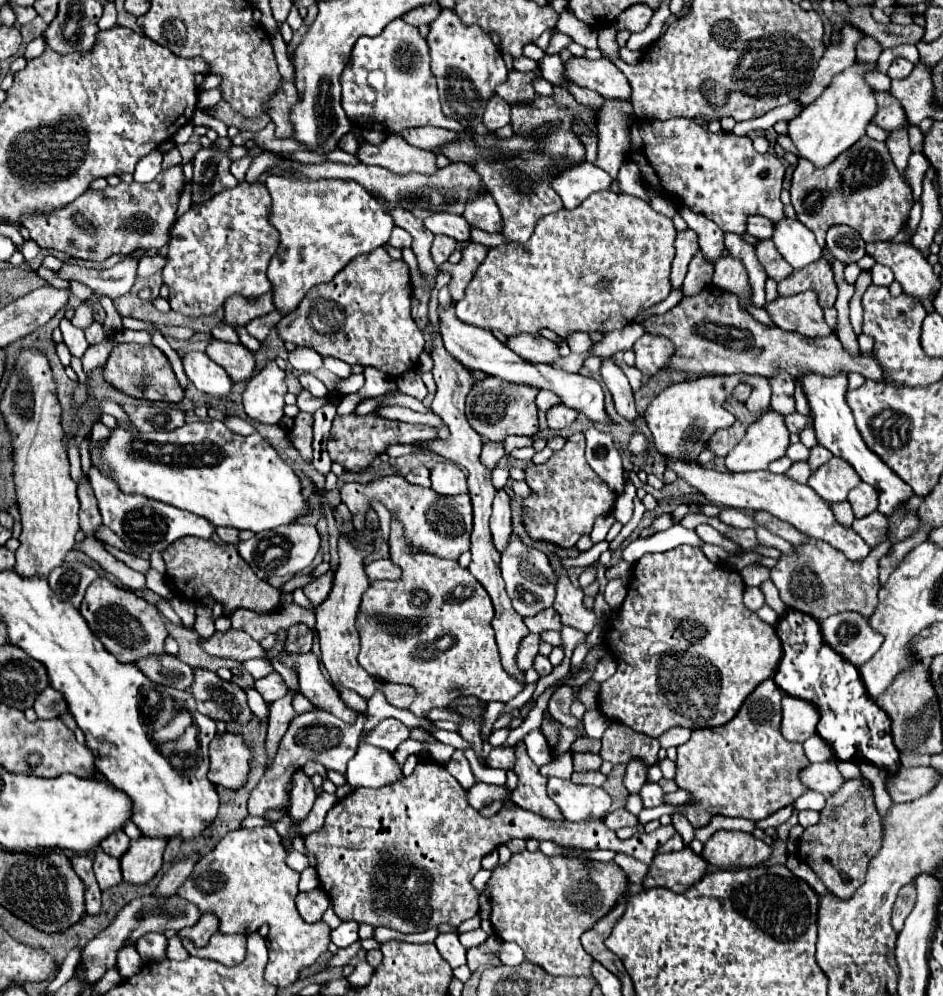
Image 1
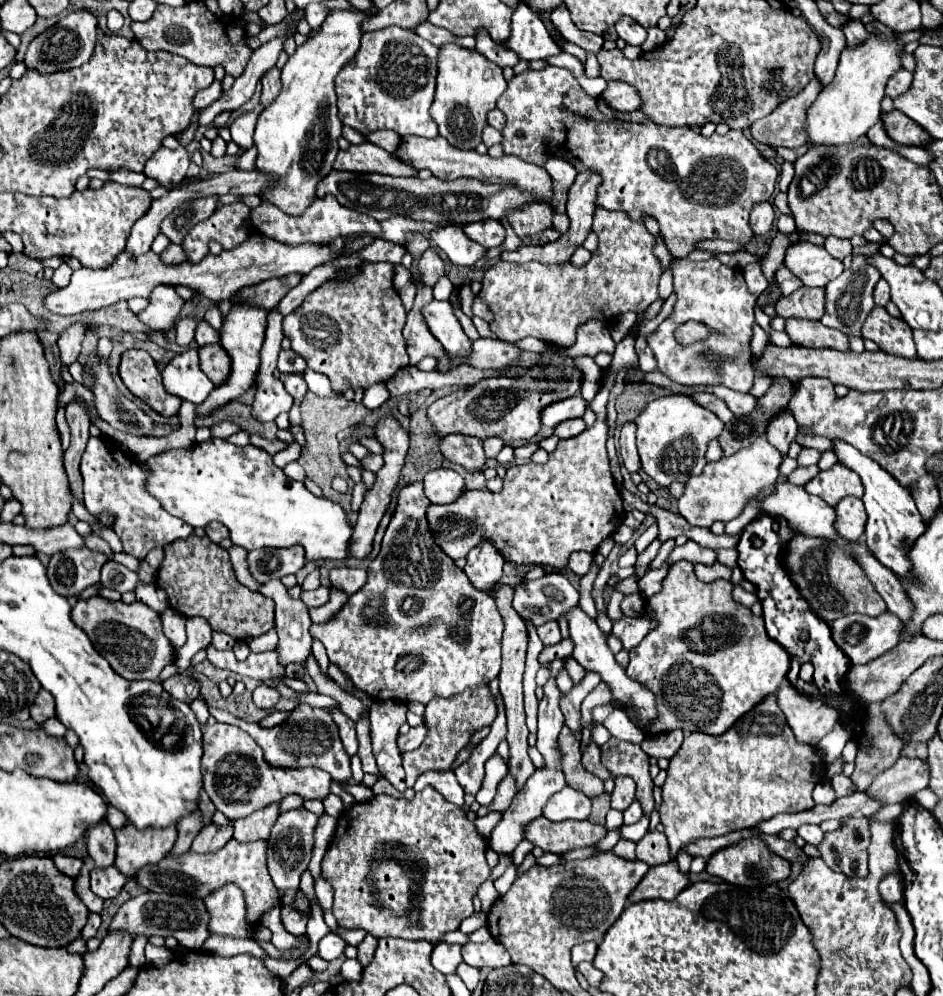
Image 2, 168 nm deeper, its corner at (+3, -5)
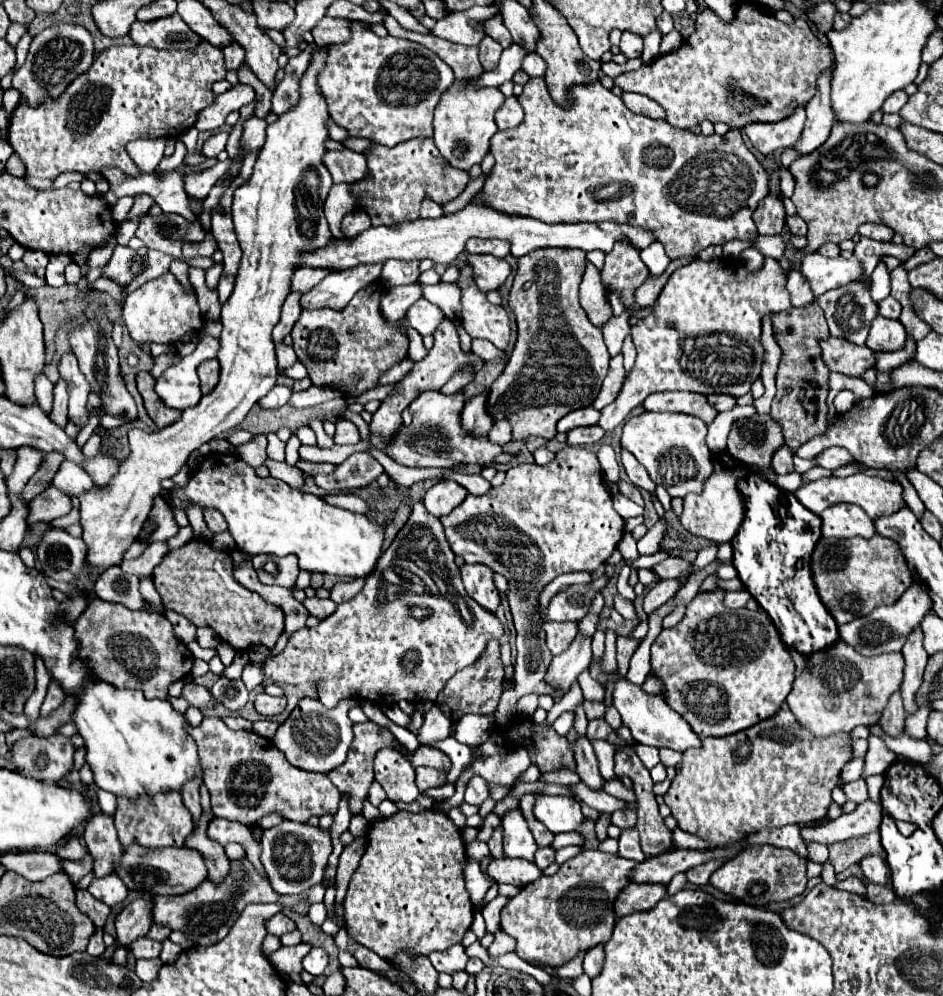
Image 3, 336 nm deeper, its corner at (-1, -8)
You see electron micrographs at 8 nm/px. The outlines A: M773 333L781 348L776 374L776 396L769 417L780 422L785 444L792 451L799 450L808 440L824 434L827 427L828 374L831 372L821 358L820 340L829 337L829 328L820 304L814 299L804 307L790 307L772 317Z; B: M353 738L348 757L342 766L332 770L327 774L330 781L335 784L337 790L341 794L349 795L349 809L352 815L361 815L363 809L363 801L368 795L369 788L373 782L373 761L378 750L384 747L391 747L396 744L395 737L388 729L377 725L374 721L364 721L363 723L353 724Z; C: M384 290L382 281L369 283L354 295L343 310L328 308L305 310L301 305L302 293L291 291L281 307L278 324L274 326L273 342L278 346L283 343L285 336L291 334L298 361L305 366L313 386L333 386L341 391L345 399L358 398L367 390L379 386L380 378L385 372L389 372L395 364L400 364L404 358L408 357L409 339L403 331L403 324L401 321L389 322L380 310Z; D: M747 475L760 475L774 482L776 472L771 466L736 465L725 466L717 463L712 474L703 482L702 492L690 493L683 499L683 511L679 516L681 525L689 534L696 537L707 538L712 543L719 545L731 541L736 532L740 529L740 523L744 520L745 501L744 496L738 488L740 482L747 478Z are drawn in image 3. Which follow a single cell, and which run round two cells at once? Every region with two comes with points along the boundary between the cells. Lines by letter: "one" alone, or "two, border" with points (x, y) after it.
A: one
B: one
C: two, border (302, 308), (297, 320), (291, 327), (291, 333)
D: one

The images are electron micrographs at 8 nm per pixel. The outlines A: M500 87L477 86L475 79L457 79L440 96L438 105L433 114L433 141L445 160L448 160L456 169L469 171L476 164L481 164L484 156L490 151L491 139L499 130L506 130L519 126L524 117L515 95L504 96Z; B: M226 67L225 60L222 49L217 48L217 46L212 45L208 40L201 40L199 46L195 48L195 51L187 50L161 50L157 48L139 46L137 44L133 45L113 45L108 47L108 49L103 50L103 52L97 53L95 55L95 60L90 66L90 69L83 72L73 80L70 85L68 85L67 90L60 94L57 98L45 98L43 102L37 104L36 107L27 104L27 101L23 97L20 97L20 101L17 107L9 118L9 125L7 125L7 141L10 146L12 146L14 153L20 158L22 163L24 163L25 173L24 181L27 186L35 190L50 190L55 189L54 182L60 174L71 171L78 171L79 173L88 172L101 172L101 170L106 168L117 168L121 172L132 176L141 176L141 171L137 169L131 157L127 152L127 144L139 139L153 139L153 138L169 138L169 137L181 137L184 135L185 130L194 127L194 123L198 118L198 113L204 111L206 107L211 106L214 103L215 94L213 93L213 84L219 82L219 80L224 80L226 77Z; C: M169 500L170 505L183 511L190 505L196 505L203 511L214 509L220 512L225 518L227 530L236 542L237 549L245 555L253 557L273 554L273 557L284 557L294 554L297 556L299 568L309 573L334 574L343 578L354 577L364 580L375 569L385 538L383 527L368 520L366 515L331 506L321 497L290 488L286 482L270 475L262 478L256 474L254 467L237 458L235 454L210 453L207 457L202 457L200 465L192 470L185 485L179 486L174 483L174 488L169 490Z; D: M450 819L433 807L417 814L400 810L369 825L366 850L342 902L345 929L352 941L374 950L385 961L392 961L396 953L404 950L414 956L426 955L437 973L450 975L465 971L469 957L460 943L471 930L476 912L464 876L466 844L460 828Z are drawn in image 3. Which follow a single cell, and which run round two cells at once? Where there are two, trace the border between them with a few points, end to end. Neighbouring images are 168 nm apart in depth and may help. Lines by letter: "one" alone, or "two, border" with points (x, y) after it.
A: two, border (507, 97), (494, 114), (494, 120), (499, 129)
B: one
C: one
D: two, border (459, 943), (455, 943), (446, 949), (432, 951), (427, 957)

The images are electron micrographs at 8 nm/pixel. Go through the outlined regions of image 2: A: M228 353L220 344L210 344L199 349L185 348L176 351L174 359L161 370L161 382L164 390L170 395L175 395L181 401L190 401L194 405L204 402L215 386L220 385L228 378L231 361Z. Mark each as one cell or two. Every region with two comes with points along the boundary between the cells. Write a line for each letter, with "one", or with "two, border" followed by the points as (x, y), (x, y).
A: two, border (199, 349), (197, 351), (199, 369), (215, 385)

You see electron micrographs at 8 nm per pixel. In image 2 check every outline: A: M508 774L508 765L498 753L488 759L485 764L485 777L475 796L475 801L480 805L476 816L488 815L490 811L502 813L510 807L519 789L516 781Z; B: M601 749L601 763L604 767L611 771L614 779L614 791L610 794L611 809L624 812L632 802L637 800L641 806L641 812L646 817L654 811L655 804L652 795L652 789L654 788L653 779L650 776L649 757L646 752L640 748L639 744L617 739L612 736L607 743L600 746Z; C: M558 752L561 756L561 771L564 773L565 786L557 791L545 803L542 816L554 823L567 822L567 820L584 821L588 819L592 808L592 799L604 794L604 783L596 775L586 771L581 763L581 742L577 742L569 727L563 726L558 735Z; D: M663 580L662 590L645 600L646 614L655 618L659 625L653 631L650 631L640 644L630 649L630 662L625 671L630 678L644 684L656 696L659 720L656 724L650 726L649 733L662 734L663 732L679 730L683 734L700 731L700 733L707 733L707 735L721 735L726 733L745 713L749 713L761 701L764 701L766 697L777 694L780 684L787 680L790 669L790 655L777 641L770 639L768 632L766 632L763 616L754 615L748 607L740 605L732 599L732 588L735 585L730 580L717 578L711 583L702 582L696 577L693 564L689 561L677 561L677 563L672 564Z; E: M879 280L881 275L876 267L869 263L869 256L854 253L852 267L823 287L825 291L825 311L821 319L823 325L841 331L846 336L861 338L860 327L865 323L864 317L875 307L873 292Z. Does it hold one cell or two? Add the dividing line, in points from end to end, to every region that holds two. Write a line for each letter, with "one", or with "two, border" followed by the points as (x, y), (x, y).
A: two, border (507, 774), (499, 783), (492, 800), (488, 804), (480, 806)
B: two, border (614, 777), (617, 775), (627, 775), (632, 780), (635, 785), (635, 799)
C: two, border (567, 786), (580, 790), (591, 800)
D: one
E: one

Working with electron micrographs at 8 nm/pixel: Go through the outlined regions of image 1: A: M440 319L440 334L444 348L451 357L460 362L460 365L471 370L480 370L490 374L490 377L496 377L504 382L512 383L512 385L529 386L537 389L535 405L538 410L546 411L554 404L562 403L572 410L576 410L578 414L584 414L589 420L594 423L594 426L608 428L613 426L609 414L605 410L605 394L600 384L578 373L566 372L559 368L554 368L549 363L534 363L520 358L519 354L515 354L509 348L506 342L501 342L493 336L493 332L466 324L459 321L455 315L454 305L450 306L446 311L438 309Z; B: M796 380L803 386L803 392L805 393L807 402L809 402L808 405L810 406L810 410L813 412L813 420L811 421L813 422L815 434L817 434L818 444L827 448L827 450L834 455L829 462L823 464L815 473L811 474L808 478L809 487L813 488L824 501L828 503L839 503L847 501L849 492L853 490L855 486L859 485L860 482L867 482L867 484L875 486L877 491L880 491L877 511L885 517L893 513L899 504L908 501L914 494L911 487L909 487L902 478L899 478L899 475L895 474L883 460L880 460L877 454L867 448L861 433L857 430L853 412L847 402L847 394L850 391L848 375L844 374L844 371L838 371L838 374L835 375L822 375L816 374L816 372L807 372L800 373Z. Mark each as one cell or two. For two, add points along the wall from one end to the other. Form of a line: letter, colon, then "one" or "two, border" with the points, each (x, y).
A: two, border (537, 390), (550, 390), (560, 402)
B: two, border (834, 456), (841, 457), (854, 470), (861, 481)

